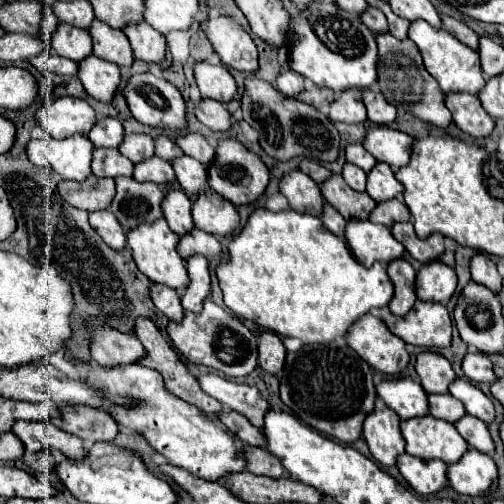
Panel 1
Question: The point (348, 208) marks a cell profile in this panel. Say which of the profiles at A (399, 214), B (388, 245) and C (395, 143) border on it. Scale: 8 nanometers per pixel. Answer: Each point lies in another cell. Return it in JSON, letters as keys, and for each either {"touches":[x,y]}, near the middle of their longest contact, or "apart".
{"A":{"touches":[371,211]},"B":{"touches":[357,220]},"C":"apart"}

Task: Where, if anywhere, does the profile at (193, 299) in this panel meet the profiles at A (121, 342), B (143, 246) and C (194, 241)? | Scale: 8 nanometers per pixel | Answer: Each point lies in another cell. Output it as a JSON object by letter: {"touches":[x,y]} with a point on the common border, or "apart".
{"A":"apart","B":{"touches":[187,277]},"C":{"touches":[198,254]}}

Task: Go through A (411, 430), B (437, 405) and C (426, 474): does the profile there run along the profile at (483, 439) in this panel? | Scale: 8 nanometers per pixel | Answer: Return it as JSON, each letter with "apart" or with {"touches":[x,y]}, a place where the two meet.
{"A":{"touches":[460,435]},"B":{"touches":[460,419]},"C":"apart"}

